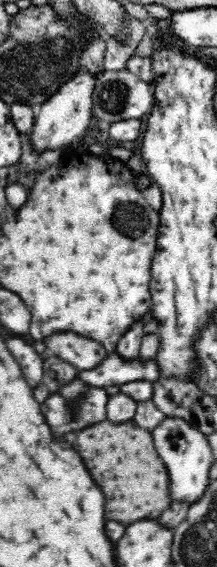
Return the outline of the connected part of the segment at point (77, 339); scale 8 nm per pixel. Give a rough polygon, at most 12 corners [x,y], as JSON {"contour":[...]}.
{"contour":[[51,334],[46,352],[79,371],[109,356],[79,334]]}

